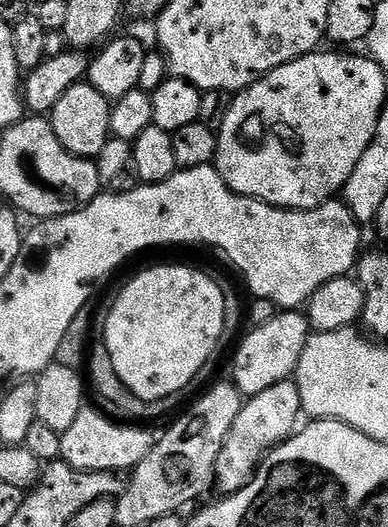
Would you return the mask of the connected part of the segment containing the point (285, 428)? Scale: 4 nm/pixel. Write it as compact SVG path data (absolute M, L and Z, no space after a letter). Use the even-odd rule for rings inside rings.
M295 380L279 381L274 383L274 387L266 387L266 391L247 398L241 404L224 446L216 457L214 481L215 484L220 484L221 494L231 495L237 489L243 489L255 474L260 462L277 445L283 445L293 436L292 428L299 417L302 417L302 410Z

